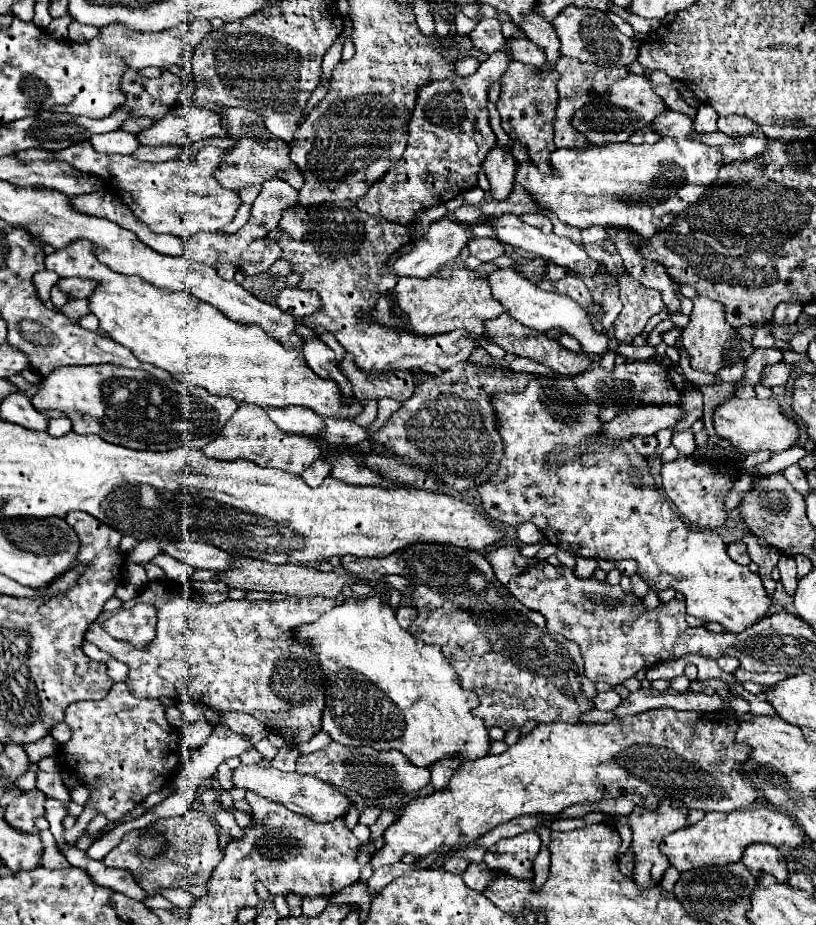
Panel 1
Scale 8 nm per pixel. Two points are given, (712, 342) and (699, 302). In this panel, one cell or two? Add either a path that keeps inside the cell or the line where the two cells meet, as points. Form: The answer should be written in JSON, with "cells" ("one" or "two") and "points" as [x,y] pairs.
{"cells":"one","points":[[705,322]]}

